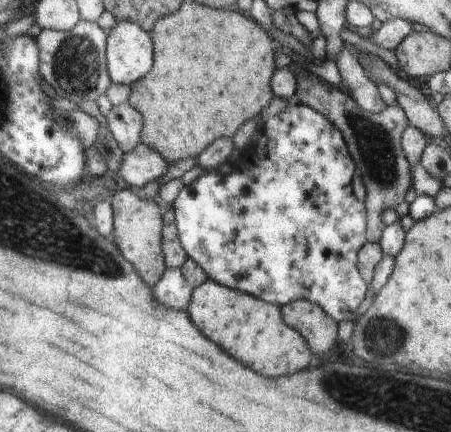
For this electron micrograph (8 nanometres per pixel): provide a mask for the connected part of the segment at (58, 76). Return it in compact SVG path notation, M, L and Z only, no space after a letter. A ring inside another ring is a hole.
M80 19L71 31L42 29L36 39L39 48L39 71L48 84L51 84L57 94L74 102L97 100L110 86L104 50L106 32L96 21Z

